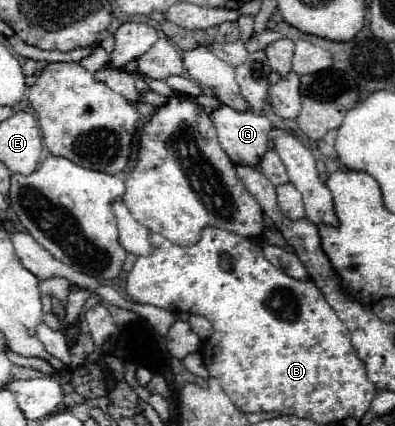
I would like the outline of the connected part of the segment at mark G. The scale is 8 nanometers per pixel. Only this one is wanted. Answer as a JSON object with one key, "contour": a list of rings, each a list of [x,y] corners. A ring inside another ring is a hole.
{"contour":[[[220,106],[208,112],[222,150],[236,164],[256,166],[260,156],[268,150],[268,132],[272,122],[264,114],[252,114],[250,110],[234,110],[230,106]]]}

